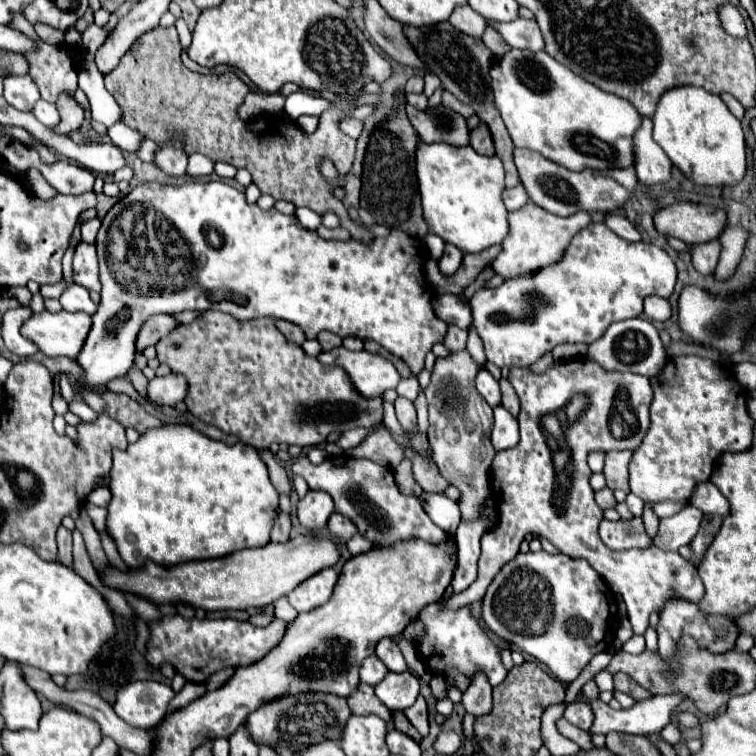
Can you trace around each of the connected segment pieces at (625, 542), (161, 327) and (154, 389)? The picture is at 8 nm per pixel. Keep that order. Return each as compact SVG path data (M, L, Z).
M633 517L631 521L603 519L599 525L599 535L603 543L613 551L623 551L623 549L633 549L633 547L643 549L651 545L651 539L645 533L641 517Z
M157 315L157 317L149 317L149 321L145 321L145 325L141 325L141 331L137 335L137 351L143 351L149 345L157 345L157 341L161 337L165 337L167 333L171 333L171 329L177 327L177 321L169 315Z
M181 375L153 377L147 385L147 399L157 405L175 405L187 395L187 381Z

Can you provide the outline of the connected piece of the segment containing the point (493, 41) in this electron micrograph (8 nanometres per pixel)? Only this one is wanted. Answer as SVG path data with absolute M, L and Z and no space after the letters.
M491 25L485 29L485 33L483 33L483 43L491 49L491 53L493 55L503 55L503 53L507 53L511 47L505 43L505 39L497 33L497 29L493 29Z

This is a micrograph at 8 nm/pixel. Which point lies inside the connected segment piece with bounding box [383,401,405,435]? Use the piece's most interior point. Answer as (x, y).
(389, 417)

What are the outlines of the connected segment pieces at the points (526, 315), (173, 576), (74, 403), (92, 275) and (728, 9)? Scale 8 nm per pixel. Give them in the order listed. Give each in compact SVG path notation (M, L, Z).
M591 223L573 237L563 259L555 265L541 269L537 275L507 279L497 289L477 291L471 299L473 327L485 345L487 361L497 367L529 367L559 343L593 343L605 333L607 325L639 317L643 313L643 299L647 295L671 297L675 279L675 263L663 249L651 243L629 243L607 229L607 225Z
M297 535L287 543L267 543L257 549L243 549L231 553L229 557L213 561L189 561L175 567L159 567L147 563L143 569L133 569L127 573L115 567L105 569L101 581L107 587L143 595L153 603L189 603L193 607L203 607L205 611L217 609L249 609L267 607L283 595L289 595L293 587L321 569L333 567L341 559L341 551L331 537Z
M75 393L73 399L69 401L69 409L71 409L71 413L75 413L79 419L83 419L87 423L91 423L91 421L97 419L97 413L85 403L85 399L79 393Z
M79 243L73 257L73 281L89 291L99 291L99 267L97 267L97 253L95 245Z
M727 3L727 5L719 11L719 17L721 17L723 29L725 29L731 37L735 37L735 39L743 39L743 37L747 35L743 17L741 17L741 13L739 13L731 3Z

